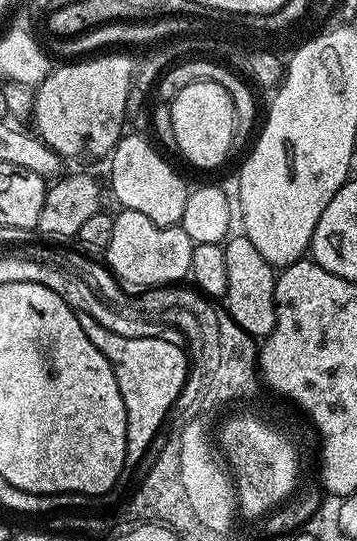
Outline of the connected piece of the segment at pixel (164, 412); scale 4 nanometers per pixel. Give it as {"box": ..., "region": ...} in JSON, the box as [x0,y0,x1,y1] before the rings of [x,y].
{"box":[78,314,188,472],"region":[[[78,314],[78,319],[80,328],[84,328],[84,336],[100,348],[114,369],[126,413],[126,470],[132,472],[141,464],[142,457],[151,453],[150,445],[158,429],[165,424],[170,409],[182,398],[182,389],[188,379],[187,351],[168,340],[156,340],[152,336],[116,336],[116,332],[108,332],[104,324],[92,320],[87,314]]]}

